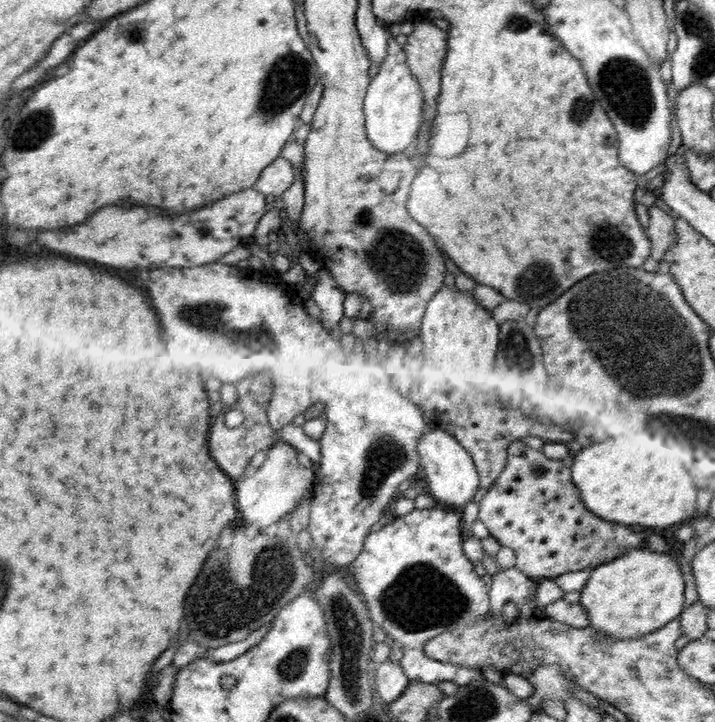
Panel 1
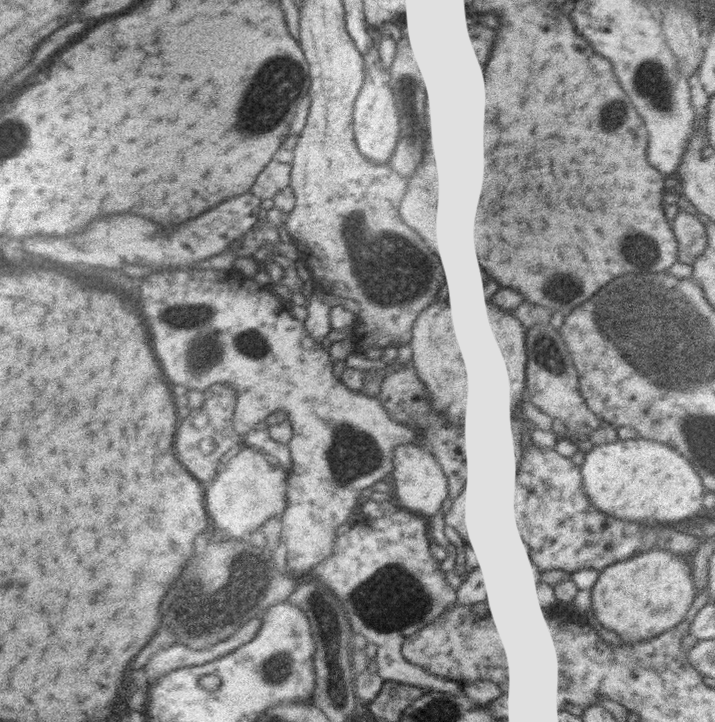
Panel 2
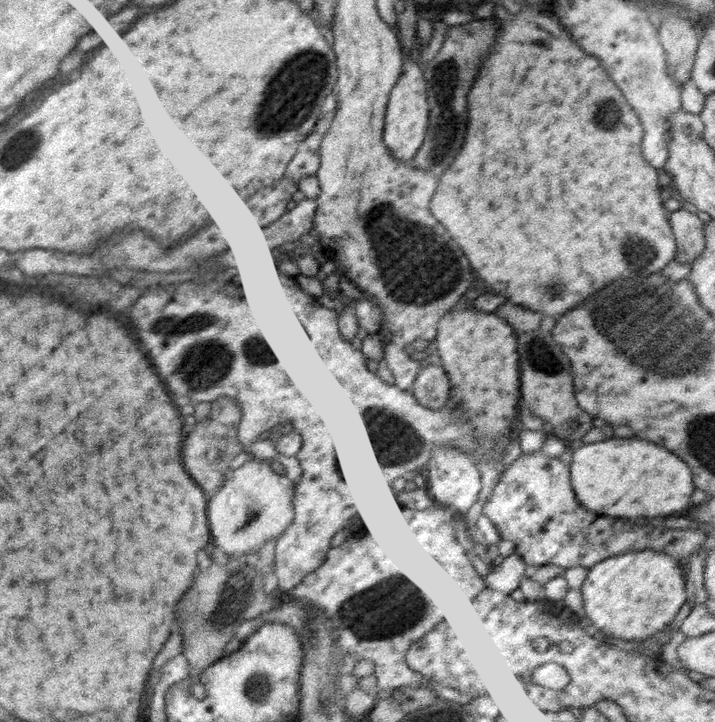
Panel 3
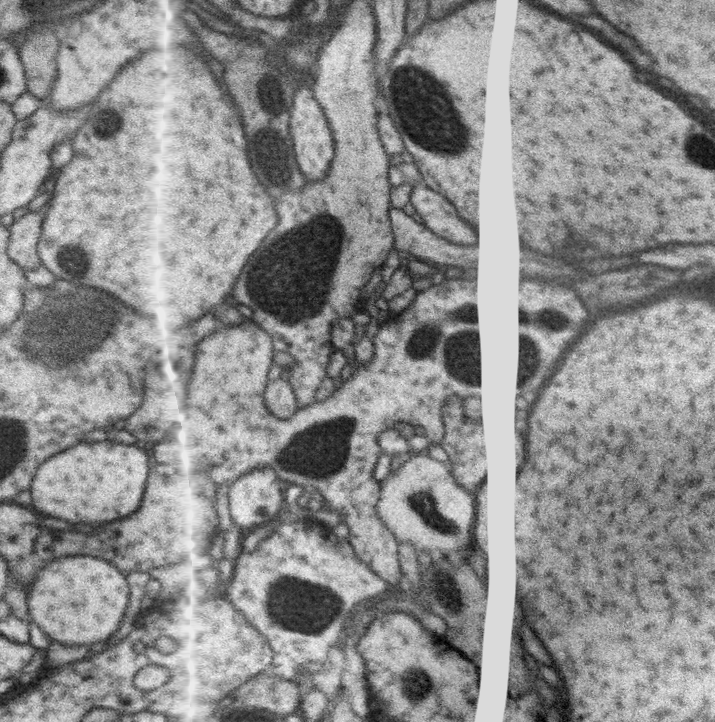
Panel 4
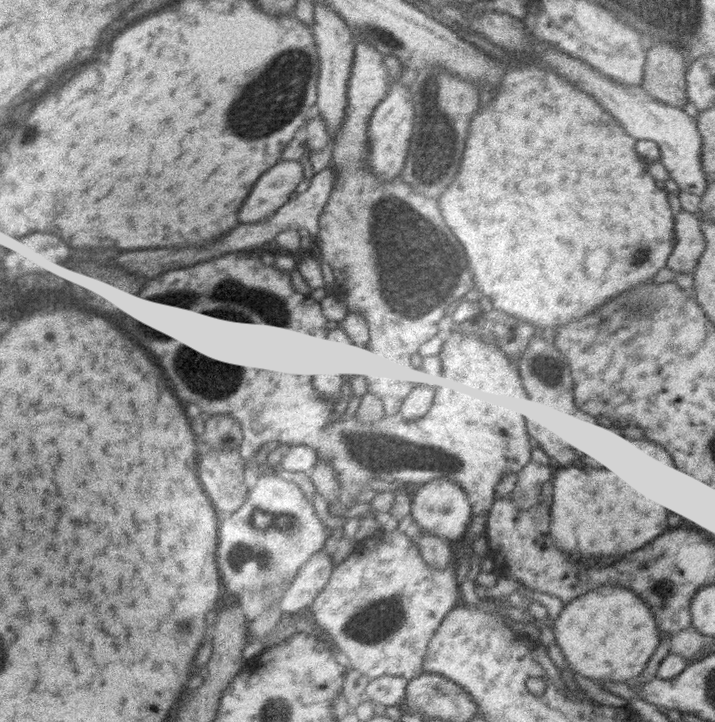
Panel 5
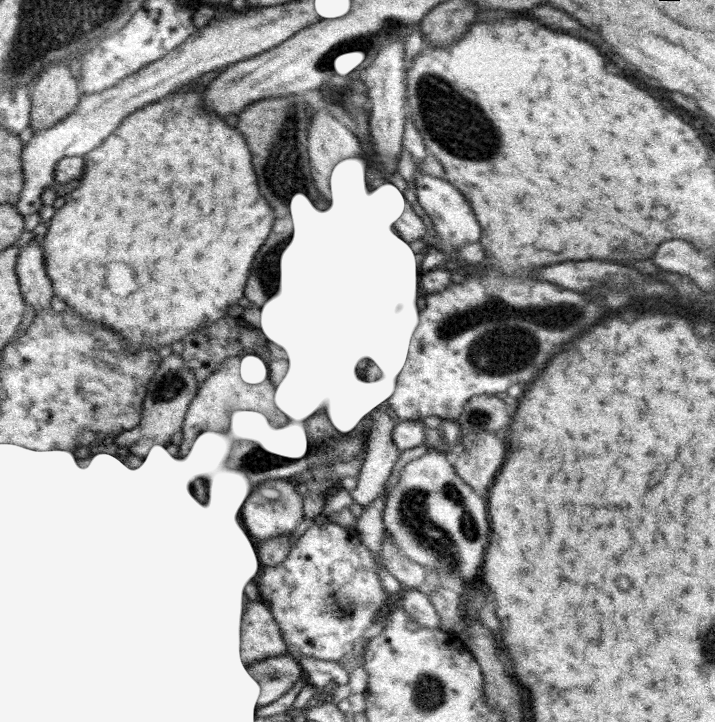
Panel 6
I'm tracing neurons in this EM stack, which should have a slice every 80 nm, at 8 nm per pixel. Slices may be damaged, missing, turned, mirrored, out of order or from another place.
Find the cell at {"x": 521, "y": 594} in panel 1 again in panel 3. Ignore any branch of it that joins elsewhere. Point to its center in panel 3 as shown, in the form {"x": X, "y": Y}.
{"x": 507, "y": 576}

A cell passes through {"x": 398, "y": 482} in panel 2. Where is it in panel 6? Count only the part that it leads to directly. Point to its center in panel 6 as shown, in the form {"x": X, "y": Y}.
{"x": 272, "y": 508}

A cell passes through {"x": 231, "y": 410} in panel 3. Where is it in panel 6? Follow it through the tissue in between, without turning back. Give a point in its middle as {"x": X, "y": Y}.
{"x": 482, "y": 453}

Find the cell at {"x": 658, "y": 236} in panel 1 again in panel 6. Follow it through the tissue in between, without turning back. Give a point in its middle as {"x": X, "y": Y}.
{"x": 35, "y": 286}

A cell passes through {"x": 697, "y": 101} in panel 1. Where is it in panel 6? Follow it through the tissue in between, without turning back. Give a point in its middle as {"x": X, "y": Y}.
{"x": 5, "y": 183}

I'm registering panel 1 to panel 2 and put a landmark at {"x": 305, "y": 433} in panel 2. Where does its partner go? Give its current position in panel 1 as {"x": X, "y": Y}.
{"x": 339, "y": 431}

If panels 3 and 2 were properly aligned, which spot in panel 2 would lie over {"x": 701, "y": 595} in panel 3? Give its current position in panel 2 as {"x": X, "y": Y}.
{"x": 708, "y": 601}

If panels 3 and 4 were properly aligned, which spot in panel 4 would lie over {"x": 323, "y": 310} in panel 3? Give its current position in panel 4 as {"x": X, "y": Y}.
{"x": 386, "y": 323}

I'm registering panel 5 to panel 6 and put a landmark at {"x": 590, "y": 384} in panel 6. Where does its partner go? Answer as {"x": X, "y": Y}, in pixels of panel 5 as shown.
{"x": 120, "y": 395}

